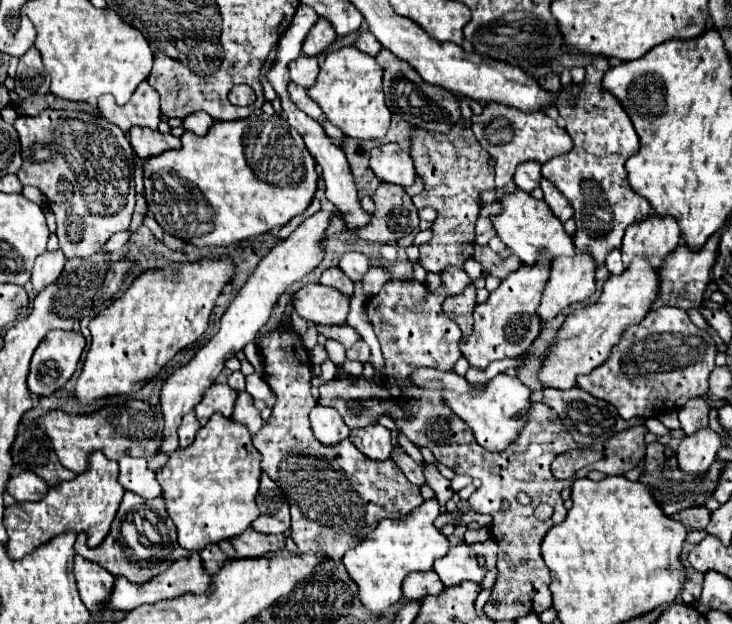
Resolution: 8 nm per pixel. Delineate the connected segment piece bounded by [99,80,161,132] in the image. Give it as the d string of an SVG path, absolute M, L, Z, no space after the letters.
M139 84L139 88L133 92L131 100L125 106L117 106L113 96L101 96L99 98L99 112L109 122L117 124L123 132L127 132L131 126L147 126L157 128L159 124L159 94L147 84Z

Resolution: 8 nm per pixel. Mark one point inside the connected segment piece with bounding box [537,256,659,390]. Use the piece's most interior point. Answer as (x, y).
(584, 342)

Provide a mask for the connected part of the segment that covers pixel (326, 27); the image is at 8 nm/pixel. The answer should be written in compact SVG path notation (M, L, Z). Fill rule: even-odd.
M319 20L315 22L315 28L311 28L311 32L307 34L307 40L303 42L303 52L307 56L317 56L321 54L331 42L335 42L337 34L335 30L331 28L331 22L329 20Z

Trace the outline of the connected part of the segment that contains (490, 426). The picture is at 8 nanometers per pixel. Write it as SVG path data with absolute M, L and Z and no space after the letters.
M497 374L493 380L489 380L481 390L475 392L467 392L465 396L451 392L451 390L441 390L445 404L449 404L449 408L469 424L469 428L475 432L477 442L491 450L491 452L501 452L505 450L519 434L519 430L523 428L523 420L519 420L517 416L529 408L529 388L525 384L521 384L519 378L511 378L507 374Z

